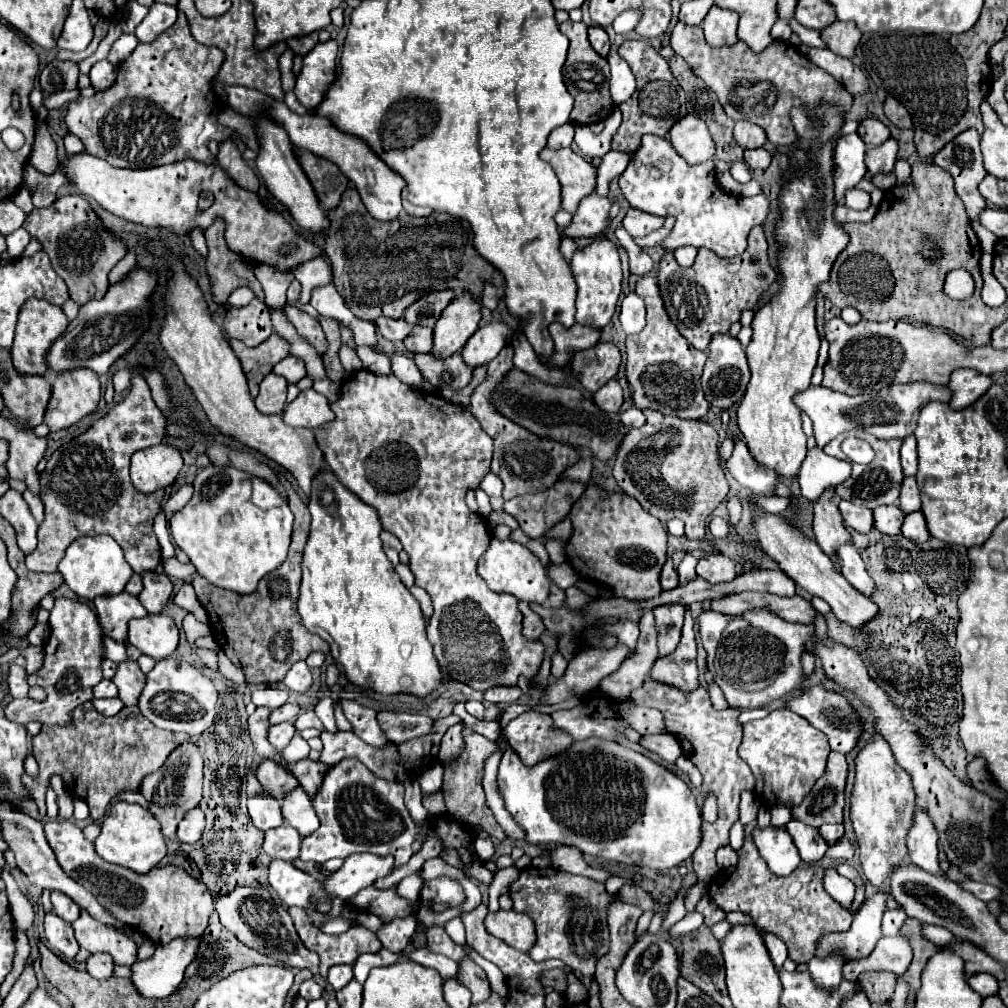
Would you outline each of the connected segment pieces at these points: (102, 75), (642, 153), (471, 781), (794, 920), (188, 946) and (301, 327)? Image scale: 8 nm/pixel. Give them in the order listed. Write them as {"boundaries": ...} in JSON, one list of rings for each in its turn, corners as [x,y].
{"boundaries":[[[[101,60],[91,68],[91,86],[99,92],[105,90],[107,86],[111,86],[117,78],[117,68],[109,62],[109,60]]],[[[643,136],[643,144],[619,176],[619,188],[631,208],[637,208],[655,216],[673,216],[675,226],[671,234],[661,242],[661,248],[675,250],[679,246],[709,248],[723,258],[737,256],[747,248],[749,230],[763,224],[769,214],[769,198],[765,194],[753,198],[741,198],[725,194],[715,178],[713,160],[689,166],[675,154],[671,142],[659,136]]],[[[463,728],[463,740],[465,740],[465,748],[461,750],[461,754],[455,760],[449,760],[445,764],[445,782],[443,782],[443,796],[445,796],[445,806],[447,812],[451,814],[451,818],[455,822],[461,822],[463,826],[475,828],[481,826],[483,830],[487,830],[493,838],[497,840],[505,840],[507,834],[501,830],[501,826],[497,824],[497,820],[493,818],[493,812],[487,808],[485,804],[485,792],[481,786],[481,778],[483,778],[483,762],[487,760],[487,756],[491,756],[491,752],[497,748],[495,742],[487,740],[485,736],[473,732],[471,728]]],[[[751,836],[737,850],[739,864],[731,872],[719,872],[709,884],[709,896],[723,912],[739,910],[749,914],[761,932],[771,932],[785,942],[795,964],[809,964],[815,956],[817,940],[829,932],[845,932],[851,926],[851,912],[835,902],[823,888],[823,868],[819,864],[799,866],[789,876],[777,876],[761,858]]],[[[173,940],[159,944],[155,954],[131,966],[131,982],[145,998],[167,998],[183,982],[185,968],[195,960],[199,940]]],[[[285,306],[285,316],[295,326],[297,334],[305,336],[309,340],[309,344],[313,344],[319,352],[325,350],[325,334],[313,316],[309,316],[309,314],[293,308],[293,306]]]]}

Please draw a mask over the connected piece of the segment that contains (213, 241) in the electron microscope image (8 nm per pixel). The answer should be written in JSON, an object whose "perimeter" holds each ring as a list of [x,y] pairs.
{"perimeter":[[[217,220],[213,226],[209,226],[209,230],[205,230],[205,238],[207,238],[207,246],[209,246],[207,274],[211,280],[213,300],[219,306],[227,308],[229,294],[239,286],[251,288],[257,294],[257,298],[263,300],[263,290],[253,274],[253,266],[249,266],[239,254],[231,252],[227,248],[223,230],[225,230],[225,224],[221,220]]]}

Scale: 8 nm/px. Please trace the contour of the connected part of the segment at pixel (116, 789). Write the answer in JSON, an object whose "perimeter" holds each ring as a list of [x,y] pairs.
{"perimeter":[[[91,702],[87,704],[81,704],[73,710],[71,714],[71,722],[65,724],[65,726],[41,726],[41,732],[37,736],[33,736],[33,756],[39,764],[39,774],[35,780],[23,780],[23,784],[27,784],[25,788],[29,790],[29,794],[33,796],[33,800],[37,802],[37,782],[45,782],[45,778],[49,780],[49,776],[53,774],[59,774],[65,782],[65,788],[71,796],[75,798],[81,798],[87,802],[89,806],[89,812],[91,812],[91,818],[93,820],[101,820],[107,812],[107,806],[111,804],[111,800],[121,794],[121,792],[139,792],[141,790],[141,782],[147,774],[153,774],[157,772],[165,758],[181,744],[181,742],[187,742],[187,736],[181,734],[181,732],[167,732],[167,730],[161,730],[157,726],[153,726],[149,722],[149,752],[147,752],[147,734],[141,736],[141,730],[145,730],[145,718],[141,716],[139,708],[137,706],[129,706],[129,708],[123,708],[119,714],[107,718],[103,714],[99,714]]]}

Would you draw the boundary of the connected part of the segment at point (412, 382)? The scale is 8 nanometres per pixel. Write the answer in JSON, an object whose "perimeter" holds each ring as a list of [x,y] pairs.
{"perimeter":[[[391,354],[391,372],[401,380],[405,382],[407,386],[413,386],[413,388],[421,388],[423,384],[423,376],[419,372],[419,368],[415,366],[415,362],[407,356],[401,356],[401,354]]]}

